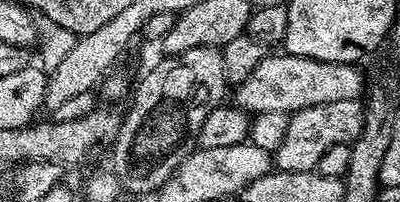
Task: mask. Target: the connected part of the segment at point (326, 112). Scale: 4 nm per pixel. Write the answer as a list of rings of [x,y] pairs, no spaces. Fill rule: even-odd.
[[[358,99],[332,101],[323,105],[314,105],[309,109],[293,112],[288,117],[288,129],[284,141],[274,152],[275,166],[282,171],[308,172],[315,170],[328,149],[333,145],[351,144],[359,136],[365,111],[363,102]]]

